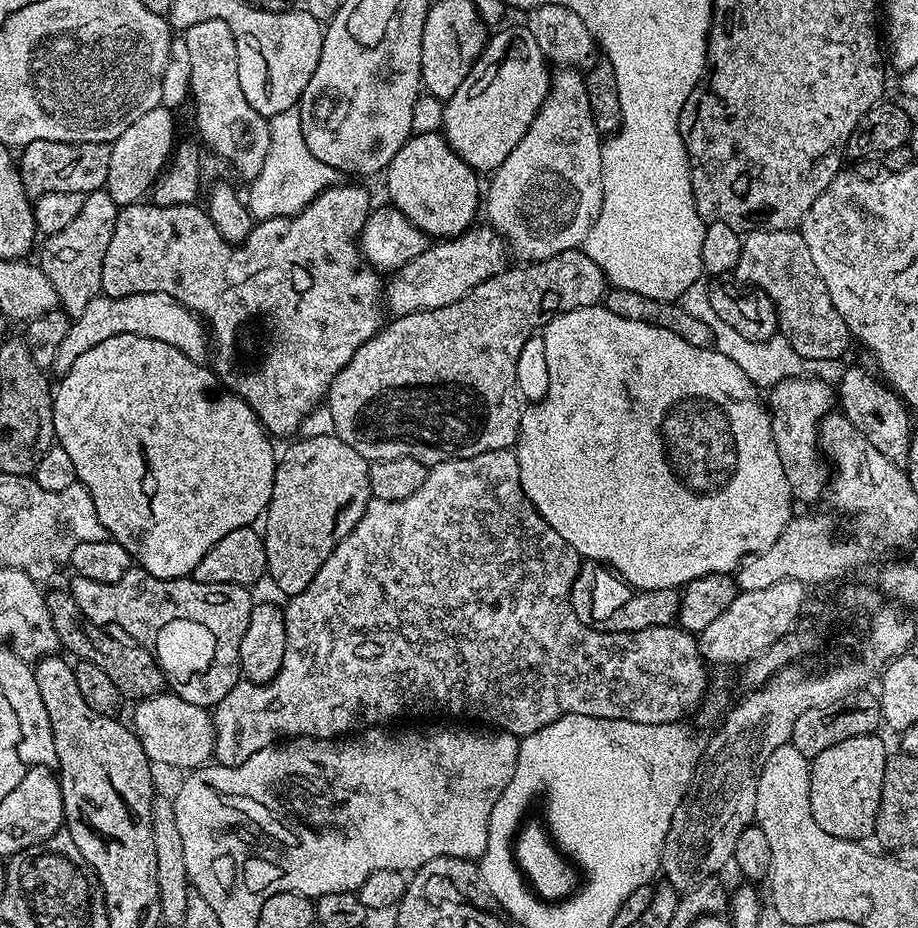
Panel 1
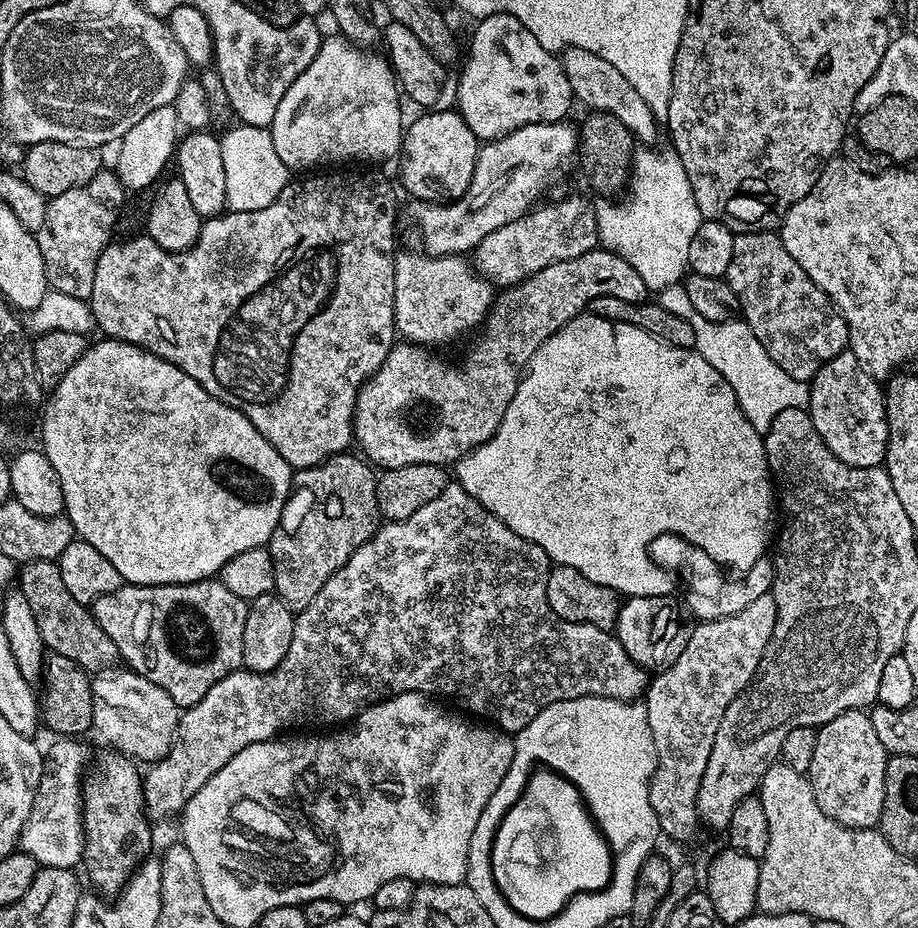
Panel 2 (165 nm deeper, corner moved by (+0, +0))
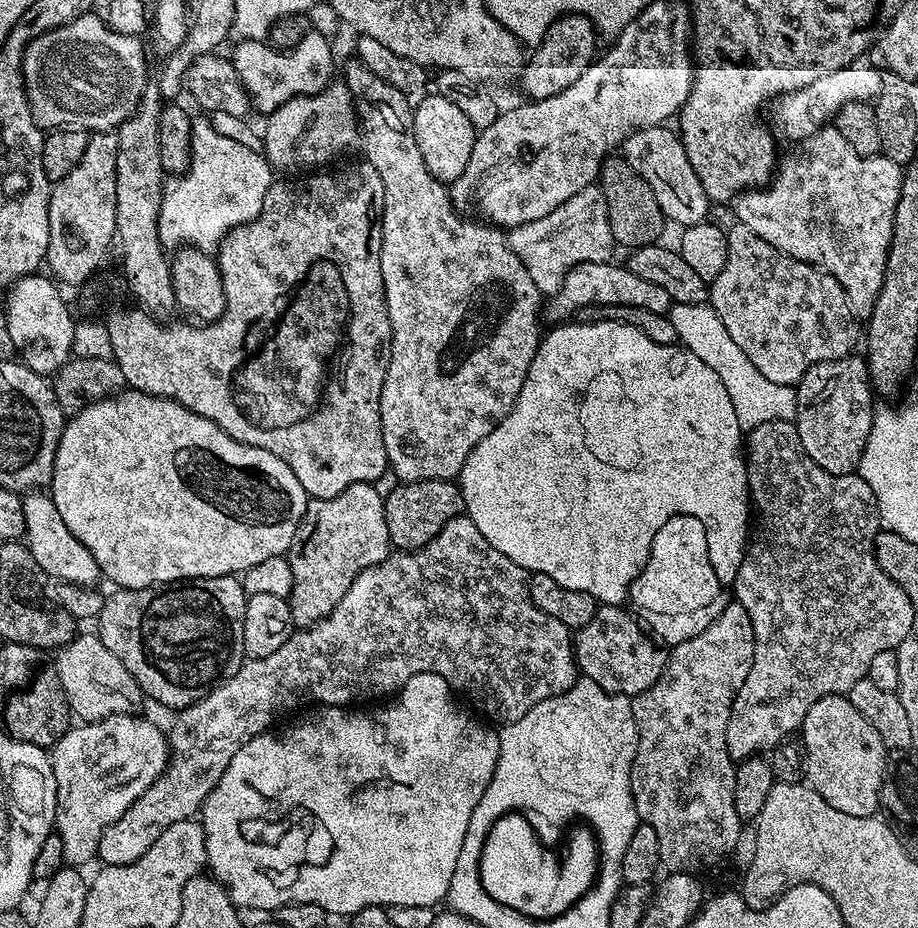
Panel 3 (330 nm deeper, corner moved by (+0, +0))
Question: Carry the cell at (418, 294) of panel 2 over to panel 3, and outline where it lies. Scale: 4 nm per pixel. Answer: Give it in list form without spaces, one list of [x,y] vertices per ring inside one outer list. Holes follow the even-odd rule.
[[[349,58],[344,64],[344,76],[342,83],[350,90],[352,104],[356,107],[356,119],[358,121],[358,140],[364,143],[363,159],[374,170],[378,170],[378,178],[382,178],[382,194],[384,205],[382,206],[382,250],[380,261],[382,262],[382,282],[386,294],[386,306],[390,318],[390,330],[392,331],[392,349],[388,359],[386,378],[382,382],[382,394],[380,395],[380,421],[382,422],[382,442],[386,442],[386,454],[388,455],[388,467],[391,475],[396,475],[397,481],[409,484],[419,480],[451,480],[455,481],[460,475],[466,458],[470,456],[470,450],[506,418],[506,414],[514,406],[518,394],[522,390],[522,382],[530,370],[530,362],[538,350],[542,339],[542,294],[538,286],[534,286],[534,280],[530,274],[526,274],[526,268],[514,250],[510,250],[507,235],[501,229],[476,218],[457,212],[452,205],[452,198],[445,181],[434,178],[430,170],[422,162],[422,153],[418,151],[418,142],[414,138],[414,122],[412,121],[413,109],[402,98],[390,82],[382,82],[374,70],[366,70],[366,66],[360,60]]]

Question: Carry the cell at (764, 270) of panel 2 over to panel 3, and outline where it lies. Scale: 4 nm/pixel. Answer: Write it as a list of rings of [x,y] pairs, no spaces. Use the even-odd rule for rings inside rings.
[[[739,222],[733,225],[733,228],[727,229],[726,266],[722,266],[722,274],[710,282],[710,305],[721,319],[726,333],[730,334],[735,345],[746,354],[759,373],[771,382],[795,386],[810,366],[853,355],[855,348],[852,347],[856,339],[861,339],[862,328],[856,325],[858,317],[848,305],[839,282],[815,264],[807,264],[779,252],[770,246],[770,242],[758,238],[750,226]]]

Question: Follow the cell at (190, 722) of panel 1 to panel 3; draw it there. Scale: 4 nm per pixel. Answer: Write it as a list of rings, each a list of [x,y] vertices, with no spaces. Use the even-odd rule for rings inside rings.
[[[78,634],[67,646],[59,649],[55,656],[56,676],[60,679],[64,697],[68,699],[71,715],[77,721],[95,722],[108,716],[127,713],[131,709],[128,707],[136,699],[141,699],[140,687],[136,685],[130,670],[126,670],[126,666],[122,666],[122,662],[118,662],[110,650],[106,650],[99,635]]]

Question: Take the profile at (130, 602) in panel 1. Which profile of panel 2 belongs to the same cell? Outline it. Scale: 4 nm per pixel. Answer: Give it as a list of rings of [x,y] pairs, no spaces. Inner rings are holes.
[[[209,578],[193,584],[125,583],[114,590],[114,594],[102,594],[90,607],[98,626],[102,626],[102,630],[110,634],[110,642],[118,646],[121,661],[131,671],[154,682],[154,686],[162,686],[162,690],[174,698],[176,707],[183,710],[202,702],[214,682],[222,682],[231,672],[241,671],[242,634],[246,630],[248,605],[249,601],[238,598],[238,594],[230,594],[219,579]]]

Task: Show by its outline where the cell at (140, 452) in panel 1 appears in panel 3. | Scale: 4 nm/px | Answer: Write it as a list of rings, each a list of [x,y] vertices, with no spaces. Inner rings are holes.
[[[121,390],[107,396],[105,400],[95,400],[93,404],[87,404],[85,408],[80,409],[65,423],[62,438],[58,442],[58,450],[54,454],[54,474],[50,485],[50,495],[54,506],[58,508],[58,514],[62,514],[62,520],[65,522],[67,529],[70,530],[78,542],[82,542],[82,545],[86,546],[86,549],[93,555],[94,561],[100,567],[101,573],[105,577],[109,576],[116,583],[115,587],[117,589],[149,588],[155,584],[170,584],[178,580],[196,580],[199,576],[243,574],[250,566],[258,566],[258,562],[266,562],[266,558],[283,556],[287,553],[288,547],[294,542],[294,534],[298,530],[301,518],[304,517],[305,510],[308,509],[310,499],[308,493],[302,490],[302,482],[298,482],[298,478],[294,478],[294,470],[290,470],[290,466],[286,466],[286,462],[282,462],[282,458],[274,458],[274,454],[270,454],[270,450],[262,450],[258,446],[250,446],[230,438],[230,434],[226,434],[226,430],[222,430],[214,422],[210,422],[210,418],[202,418],[202,414],[194,414],[194,410],[182,406],[177,400],[171,400],[165,396],[151,396],[145,392],[135,390]]]

